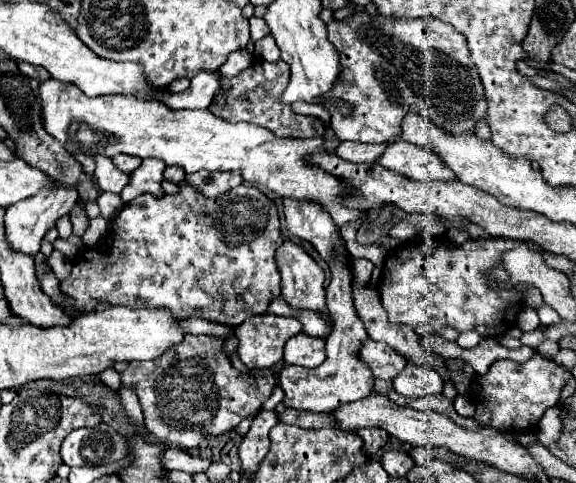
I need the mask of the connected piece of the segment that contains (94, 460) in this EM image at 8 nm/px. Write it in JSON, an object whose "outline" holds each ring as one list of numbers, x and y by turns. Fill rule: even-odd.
{"outline":[[107,423,69,433,61,445,61,459,69,467,95,467,123,459,127,443]]}

